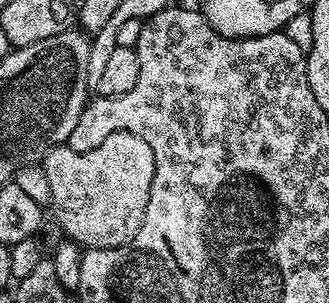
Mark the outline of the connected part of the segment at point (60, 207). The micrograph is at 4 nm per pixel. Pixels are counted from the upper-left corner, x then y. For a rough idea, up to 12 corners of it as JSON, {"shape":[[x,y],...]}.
{"shape":[[129,133],[54,145],[51,209],[85,249],[136,237],[155,179]]}

